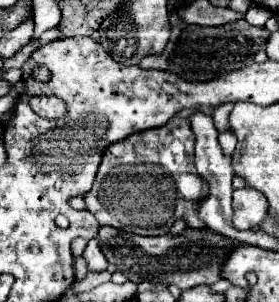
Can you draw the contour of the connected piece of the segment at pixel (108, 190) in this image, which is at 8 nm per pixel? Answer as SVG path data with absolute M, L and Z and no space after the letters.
M172 117L162 127L138 131L106 147L94 179L94 187L82 199L86 203L86 211L90 211L100 225L110 225L140 235L162 235L178 217L184 217L188 221L188 227L206 227L196 215L196 201L198 197L202 199L202 195L206 195L206 183L200 179L194 167L194 133L190 129L190 121Z

